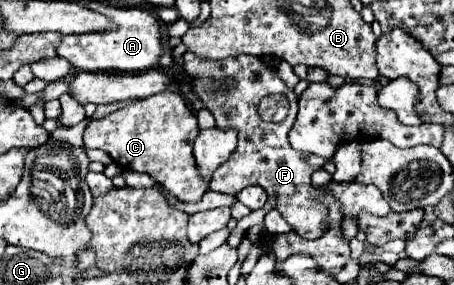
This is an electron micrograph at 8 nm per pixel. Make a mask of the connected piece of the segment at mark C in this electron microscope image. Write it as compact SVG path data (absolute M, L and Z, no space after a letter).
M164 90L150 98L130 102L100 120L92 120L84 130L84 144L88 148L100 148L108 152L110 158L124 170L150 174L178 200L198 202L208 186L204 184L204 180L200 180L192 156L196 134L196 116L190 112L184 96Z

